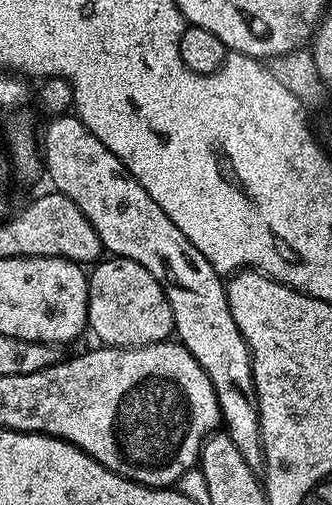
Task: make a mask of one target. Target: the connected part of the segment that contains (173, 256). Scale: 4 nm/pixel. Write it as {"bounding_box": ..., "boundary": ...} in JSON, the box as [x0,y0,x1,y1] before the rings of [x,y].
{"bounding_box":[40,115,264,471],"boundary":[[[54,115],[46,125],[46,134],[40,137],[40,152],[44,158],[44,173],[57,192],[62,193],[92,223],[100,235],[102,248],[107,254],[132,259],[144,267],[160,283],[172,307],[174,333],[177,340],[204,367],[216,391],[222,412],[224,431],[236,443],[244,463],[258,471],[264,465],[264,451],[258,422],[258,400],[254,390],[254,376],[250,362],[250,348],[246,345],[236,319],[228,307],[223,278],[188,243],[188,235],[168,219],[168,215],[140,187],[140,183],[127,171],[124,163],[84,123],[74,115]]]}

